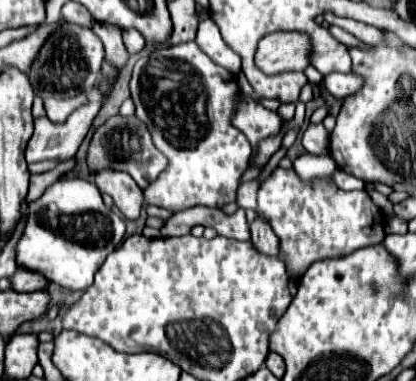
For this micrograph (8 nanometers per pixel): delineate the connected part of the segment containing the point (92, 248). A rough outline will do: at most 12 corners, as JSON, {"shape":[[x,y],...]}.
{"shape":[[92,181],[30,203],[20,267],[86,291],[124,219]]}

